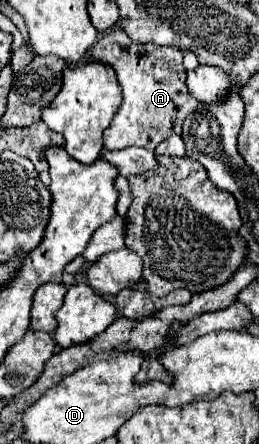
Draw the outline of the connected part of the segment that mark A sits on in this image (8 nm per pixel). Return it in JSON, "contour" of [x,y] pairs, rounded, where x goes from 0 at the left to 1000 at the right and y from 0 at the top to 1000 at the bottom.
{"contour":[[[432,65],[363,97],[347,128],[371,142],[425,146],[448,160],[456,187],[479,205],[479,227],[448,250],[425,286],[402,295],[409,336],[440,340],[533,327],[595,340],[618,318],[703,295],[710,268],[764,236],[764,227],[726,209],[703,115],[680,106],[510,97],[510,88],[471,65]]]}

